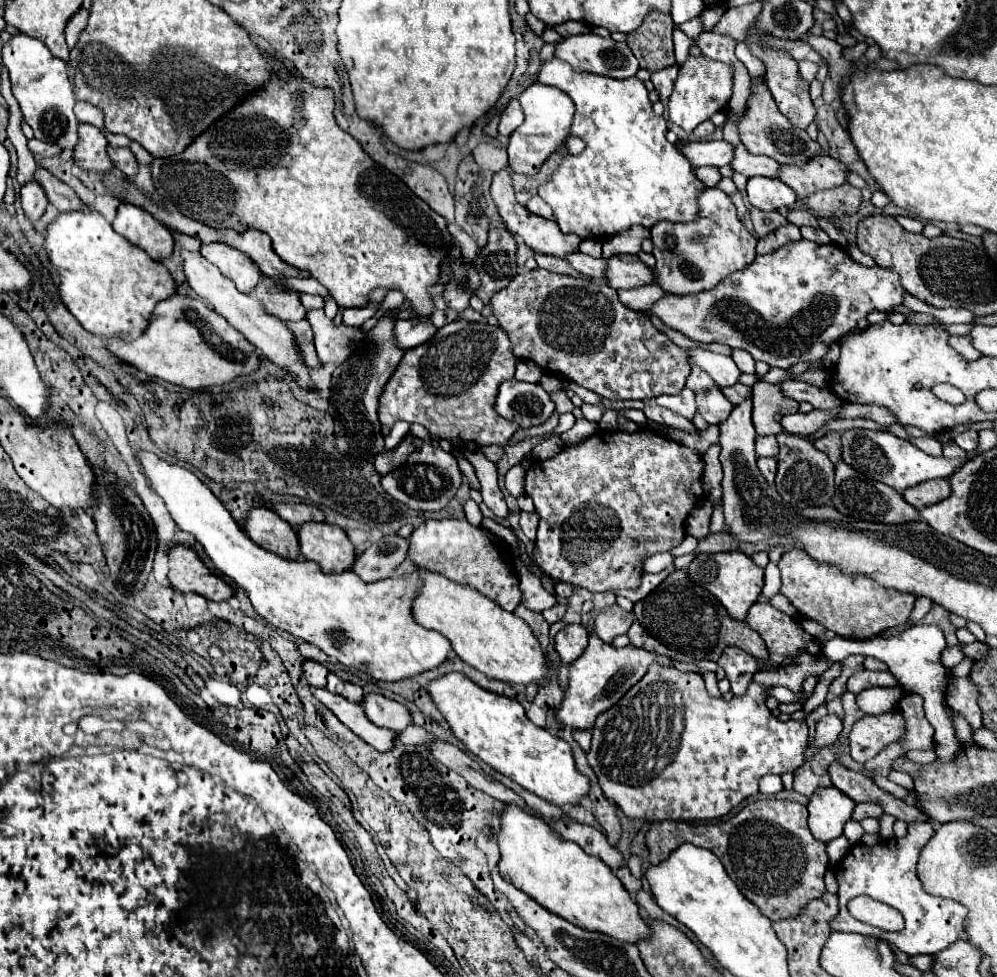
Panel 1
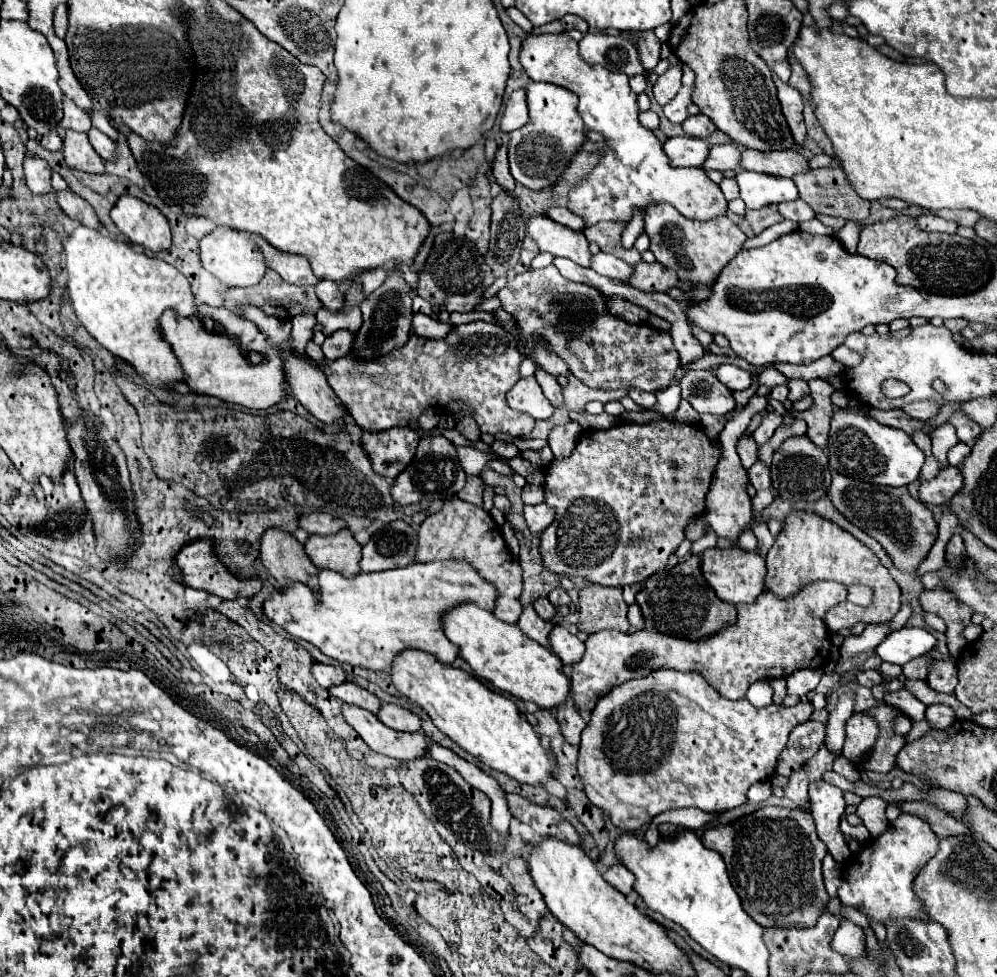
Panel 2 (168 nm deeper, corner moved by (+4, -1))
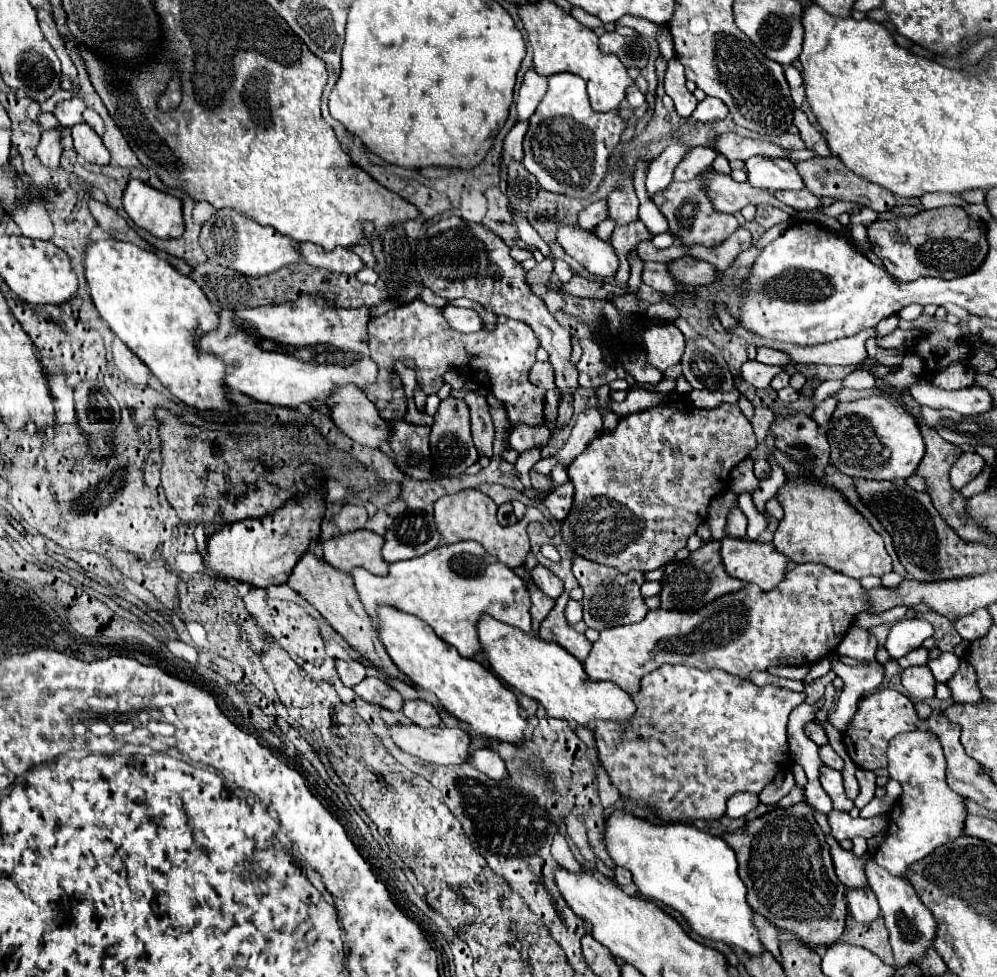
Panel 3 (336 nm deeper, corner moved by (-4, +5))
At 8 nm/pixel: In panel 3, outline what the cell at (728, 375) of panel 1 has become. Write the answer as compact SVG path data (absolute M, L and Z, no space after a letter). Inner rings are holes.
M747 360L741 368L741 376L755 388L767 388L769 382L773 380L773 376L777 376L781 370L783 370L783 366L767 366L757 360Z

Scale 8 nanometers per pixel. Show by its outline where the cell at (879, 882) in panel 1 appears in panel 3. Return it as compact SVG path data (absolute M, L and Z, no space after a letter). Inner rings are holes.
M913 730L899 734L889 742L887 758L887 772L901 784L903 792L889 812L889 830L883 844L875 852L875 860L893 876L903 878L913 862L925 858L945 842L959 838L969 812L965 798L953 792L945 782L945 756L939 738L933 732Z

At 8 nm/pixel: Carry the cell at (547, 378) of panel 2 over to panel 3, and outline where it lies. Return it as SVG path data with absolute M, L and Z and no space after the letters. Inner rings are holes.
M424 288L421 292L421 299L430 306L435 306L437 308L442 308L448 305L448 300L436 295L428 288Z

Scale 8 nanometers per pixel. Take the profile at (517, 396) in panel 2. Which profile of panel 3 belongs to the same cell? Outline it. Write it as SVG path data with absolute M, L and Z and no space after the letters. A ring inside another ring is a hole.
M535 362L535 366L531 368L531 382L543 390L553 390L555 388L555 372L553 372L551 362Z

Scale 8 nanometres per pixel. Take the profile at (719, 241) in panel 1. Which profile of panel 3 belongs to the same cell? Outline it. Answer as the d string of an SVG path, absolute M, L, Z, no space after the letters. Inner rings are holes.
M699 174L695 180L689 182L671 182L663 192L653 196L653 202L669 222L669 232L677 238L679 244L703 244L711 248L721 244L727 236L731 236L739 228L735 216L713 210L709 198L705 196L703 186L705 180L703 174Z

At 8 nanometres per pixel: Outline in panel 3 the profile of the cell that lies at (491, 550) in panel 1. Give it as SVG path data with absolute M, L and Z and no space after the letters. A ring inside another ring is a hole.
M461 490L453 496L443 496L435 502L435 524L441 532L441 544L461 542L461 540L475 540L485 546L487 552L497 556L499 562L507 564L509 568L515 568L525 562L525 556L529 552L529 538L527 538L527 524L531 521L542 523L546 534L553 537L555 530L550 520L547 519L537 508L529 506L525 512L525 518L513 526L501 526L497 522L497 504L479 490Z

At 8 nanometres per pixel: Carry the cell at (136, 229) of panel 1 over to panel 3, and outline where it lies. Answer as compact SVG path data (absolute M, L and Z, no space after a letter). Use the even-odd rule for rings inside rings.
M137 178L123 192L123 208L139 228L157 238L179 238L185 230L181 200Z

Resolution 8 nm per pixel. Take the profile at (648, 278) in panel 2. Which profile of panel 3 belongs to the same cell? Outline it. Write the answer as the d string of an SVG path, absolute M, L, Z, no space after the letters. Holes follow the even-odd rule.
M683 256L675 262L671 262L669 270L673 272L673 276L679 282L683 282L687 286L711 286L711 284L719 282L719 274L717 274L715 266L709 266L709 262L701 262L691 256Z

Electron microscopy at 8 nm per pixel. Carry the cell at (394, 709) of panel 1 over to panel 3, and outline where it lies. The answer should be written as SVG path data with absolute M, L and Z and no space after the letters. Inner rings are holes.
M409 700L409 702L405 702L401 712L413 724L423 726L423 728L431 728L431 726L439 726L441 724L437 708L433 704L429 704L429 702L425 702L425 700Z

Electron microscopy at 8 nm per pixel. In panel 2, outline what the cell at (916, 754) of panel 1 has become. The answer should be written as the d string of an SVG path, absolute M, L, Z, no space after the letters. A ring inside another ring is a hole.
M933 704L933 706L927 706L925 718L931 730L939 730L939 726L947 728L955 720L955 712L945 704Z

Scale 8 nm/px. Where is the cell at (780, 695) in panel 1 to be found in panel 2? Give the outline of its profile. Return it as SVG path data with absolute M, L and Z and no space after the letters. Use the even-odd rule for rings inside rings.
M759 680L759 682L753 682L745 694L745 698L757 706L757 708L763 708L763 706L769 706L771 704L771 698L773 698L773 688L767 680Z

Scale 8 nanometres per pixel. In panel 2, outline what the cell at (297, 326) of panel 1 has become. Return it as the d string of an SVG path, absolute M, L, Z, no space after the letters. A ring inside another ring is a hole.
M479 320L479 322L471 322L471 324L453 326L449 330L449 334L443 338L443 354L427 352L425 346L427 346L427 340L411 334L409 342L403 348L387 354L385 358L381 358L377 362L357 362L351 356L339 358L335 362L327 362L323 358L321 348L313 342L309 342L305 346L305 352L315 362L319 362L319 368L325 374L329 386L341 398L341 402L349 408L357 426L365 432L389 430L389 428L397 426L401 420L415 422L429 408L439 408L441 412L449 412L451 402L461 402L471 410L471 418L479 424L481 432L487 432L487 434L505 432L511 436L529 436L529 432L535 426L535 420L529 418L527 414L511 410L505 402L505 392L519 380L519 362L523 358L515 348L517 340L511 332L501 330L497 324Z

